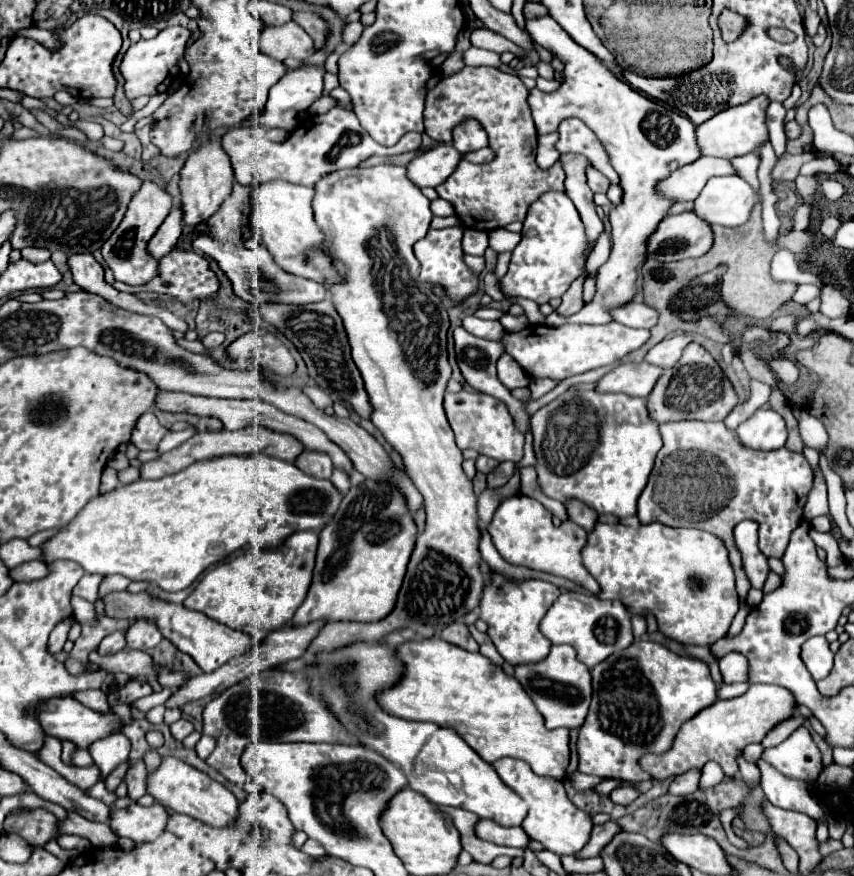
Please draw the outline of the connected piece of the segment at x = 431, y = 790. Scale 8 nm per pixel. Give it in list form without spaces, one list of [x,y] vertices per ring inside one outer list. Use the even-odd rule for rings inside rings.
[[[353,643],[341,651],[317,655],[317,667],[307,673],[313,677],[317,693],[331,703],[337,719],[341,719],[353,737],[359,737],[357,741],[401,765],[411,789],[423,793],[435,805],[461,807],[479,815],[479,819],[491,819],[503,827],[521,825],[527,813],[527,803],[513,793],[513,789],[499,779],[495,769],[487,761],[481,761],[481,757],[473,753],[453,729],[435,723],[399,719],[387,715],[375,703],[375,693],[391,687],[401,677],[401,671],[395,651],[387,645]]]

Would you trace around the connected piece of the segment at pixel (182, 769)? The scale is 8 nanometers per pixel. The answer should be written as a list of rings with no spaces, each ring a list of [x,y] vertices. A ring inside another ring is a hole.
[[[165,757],[161,761],[159,769],[149,773],[147,791],[159,803],[167,805],[169,809],[195,817],[197,821],[211,825],[211,827],[229,827],[229,825],[237,823],[237,817],[239,817],[239,801],[231,791],[227,791],[221,783],[213,781],[203,771],[197,771],[191,765],[187,765],[185,761],[179,761],[175,757]]]

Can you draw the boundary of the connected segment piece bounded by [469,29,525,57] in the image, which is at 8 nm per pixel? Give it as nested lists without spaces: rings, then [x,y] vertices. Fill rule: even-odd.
[[[473,29],[471,33],[471,45],[473,47],[479,47],[479,49],[489,49],[489,51],[495,51],[495,53],[503,53],[503,51],[511,51],[515,53],[517,57],[523,57],[525,53],[509,39],[489,31],[489,29]]]

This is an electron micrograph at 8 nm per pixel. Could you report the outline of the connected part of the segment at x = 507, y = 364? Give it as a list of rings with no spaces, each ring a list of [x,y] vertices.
[[[503,353],[497,361],[497,375],[501,379],[501,383],[507,389],[515,389],[515,387],[527,387],[529,385],[529,375],[519,367],[519,363],[509,357],[507,353]]]

